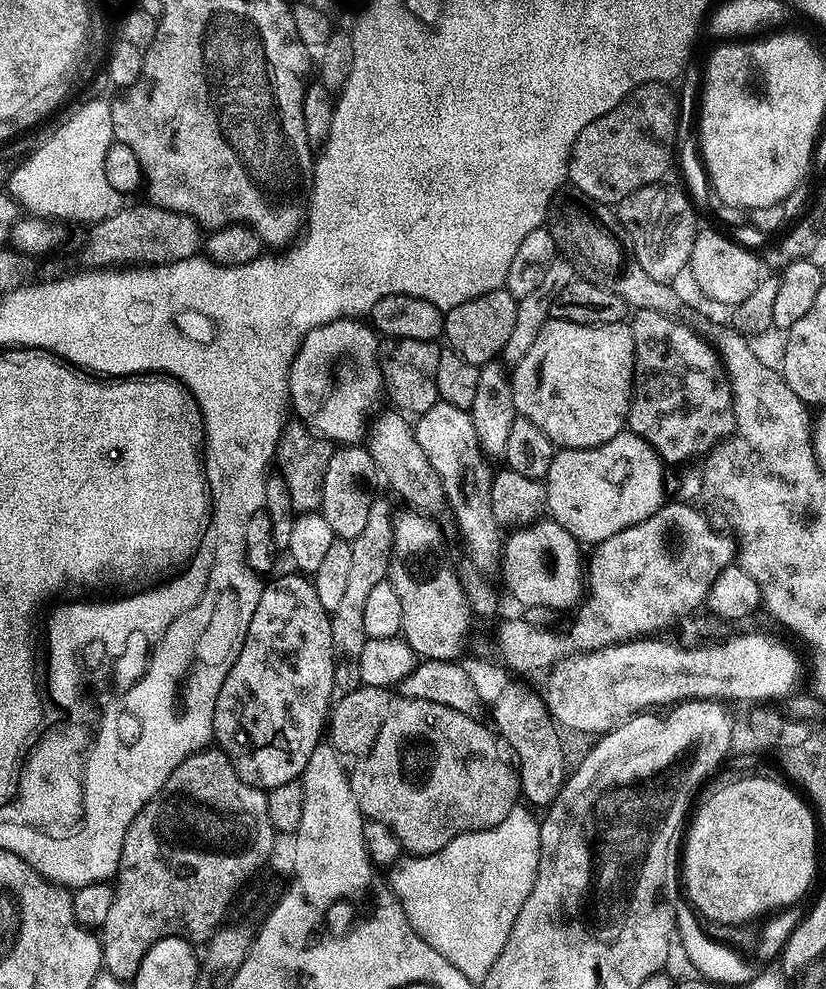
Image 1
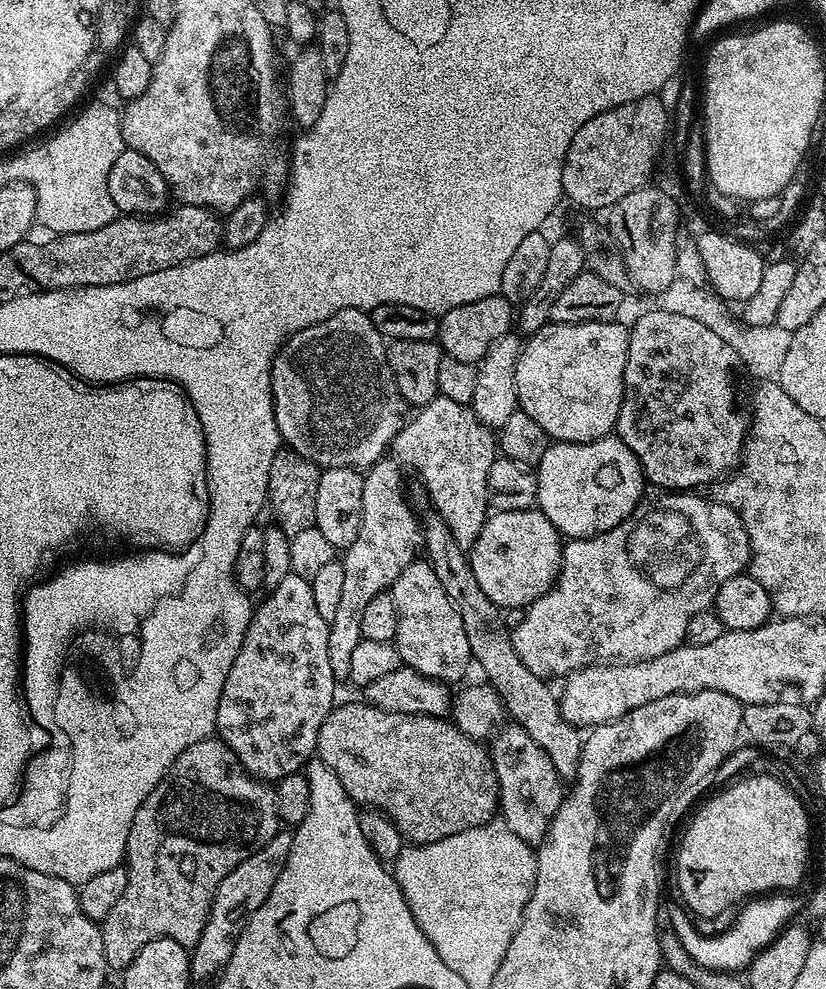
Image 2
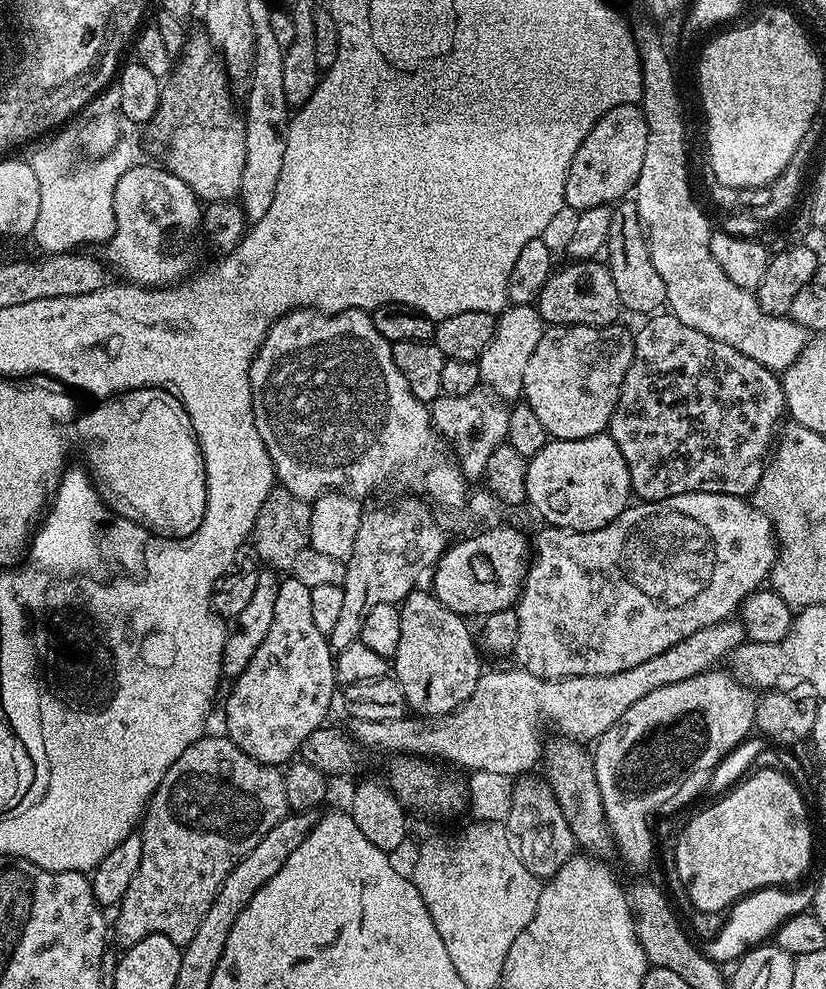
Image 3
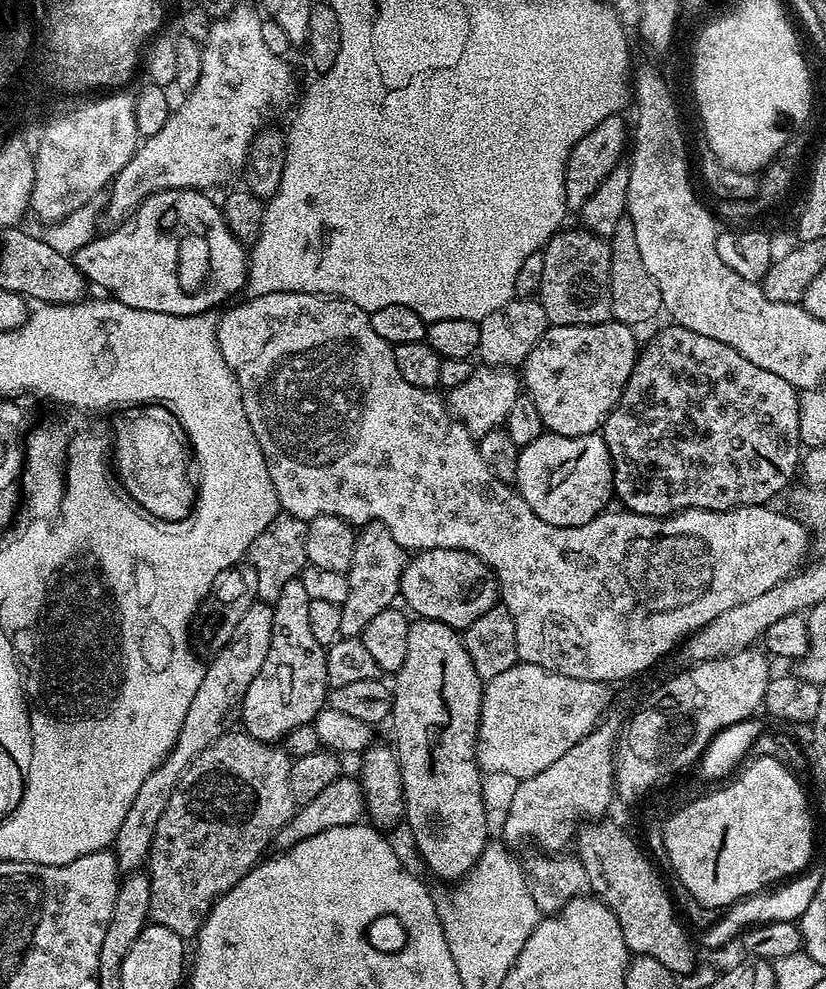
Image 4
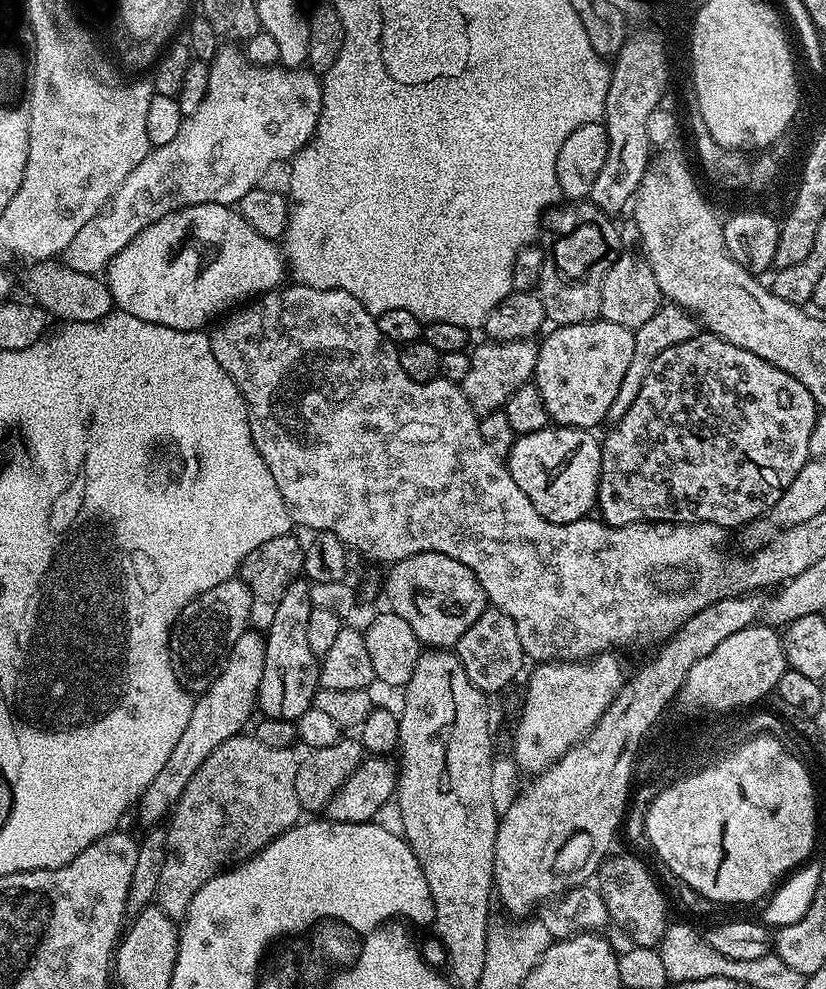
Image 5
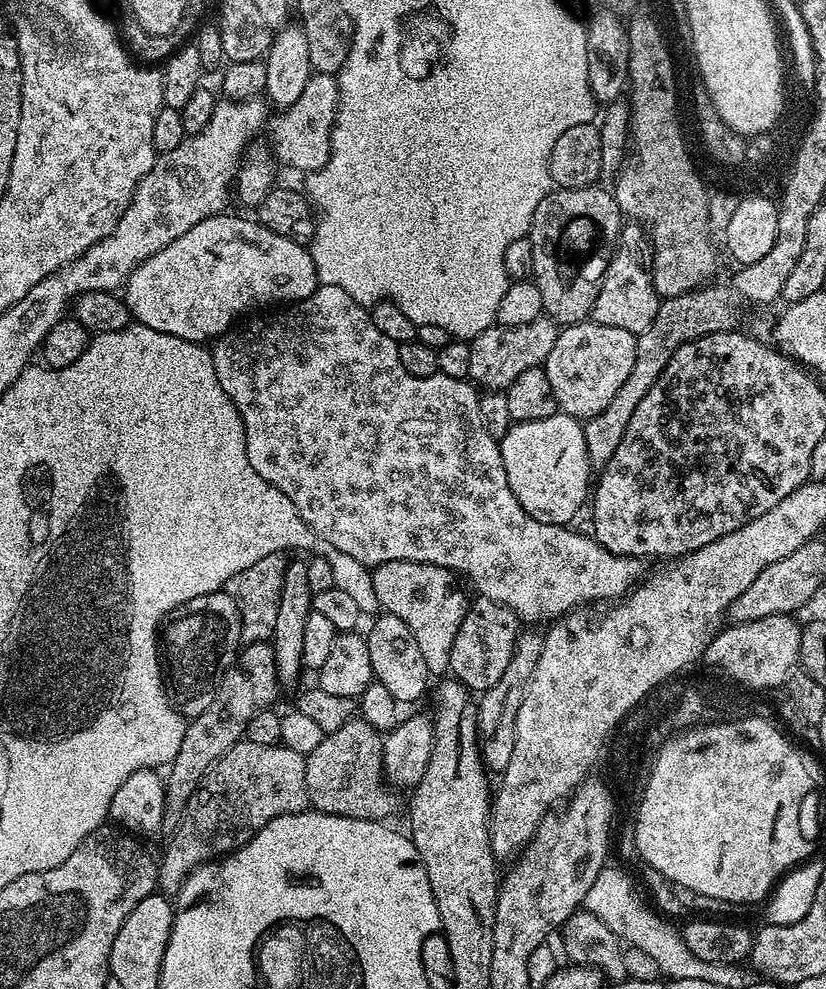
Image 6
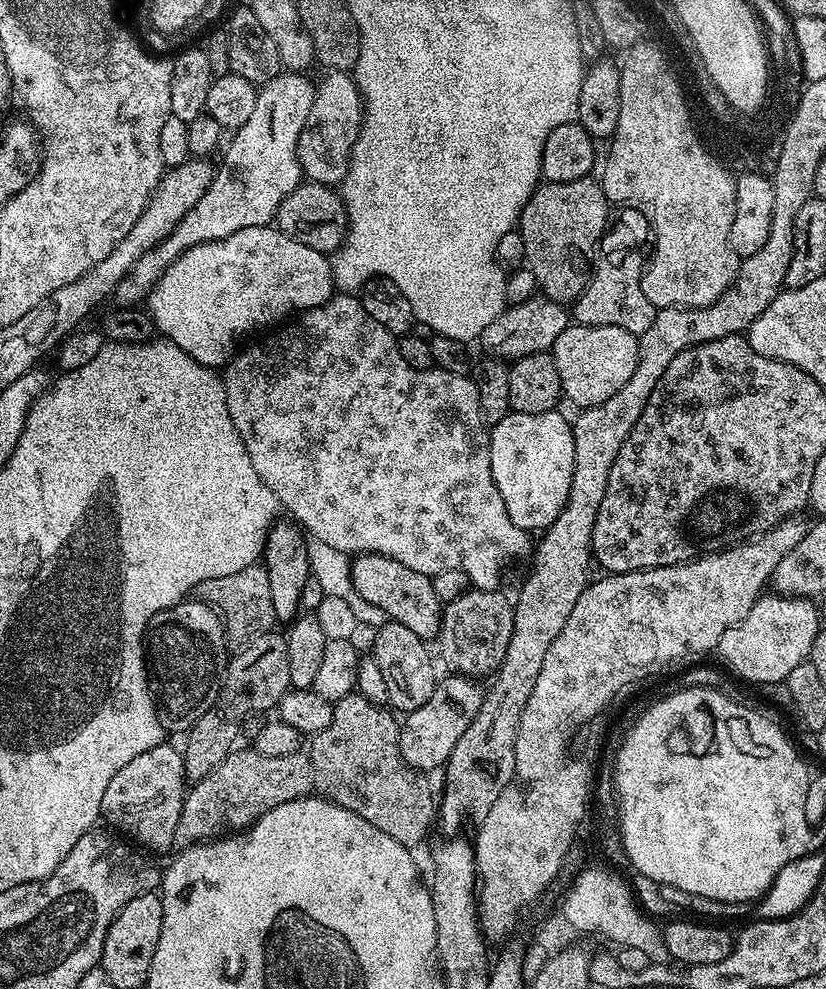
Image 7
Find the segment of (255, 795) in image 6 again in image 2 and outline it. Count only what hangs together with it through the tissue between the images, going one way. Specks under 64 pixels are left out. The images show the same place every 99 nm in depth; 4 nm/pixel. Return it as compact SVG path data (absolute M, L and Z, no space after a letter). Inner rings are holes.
M209 738L187 748L164 776L164 781L138 806L138 814L134 814L134 822L130 822L126 890L100 924L102 950L109 969L128 968L138 950L158 938L170 938L191 950L202 934L202 926L206 926L222 878L226 878L238 862L262 850L281 828L282 821L276 815L275 791L265 781L251 776L223 740Z

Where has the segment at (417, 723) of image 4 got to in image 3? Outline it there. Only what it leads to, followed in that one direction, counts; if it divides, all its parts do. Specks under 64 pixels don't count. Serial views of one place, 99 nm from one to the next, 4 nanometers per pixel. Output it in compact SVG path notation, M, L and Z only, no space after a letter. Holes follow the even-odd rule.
M428 590L412 591L403 599L399 609L402 635L398 637L398 650L394 657L394 679L404 691L404 700L409 709L420 718L444 716L447 712L453 712L458 706L462 706L462 702L466 702L466 698L470 698L470 694L474 694L474 686L478 686L482 671L482 652L477 641L472 641L469 621L454 610L442 606L442 602L438 602L438 598Z

